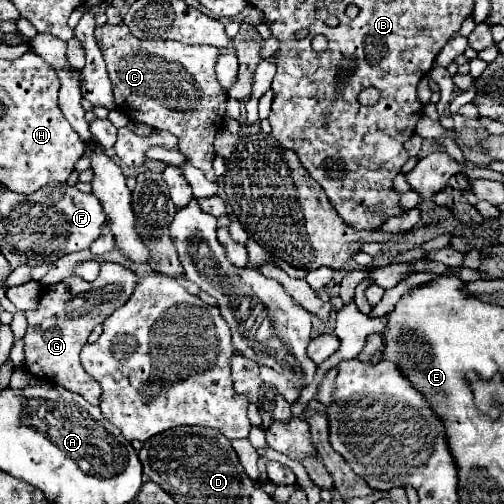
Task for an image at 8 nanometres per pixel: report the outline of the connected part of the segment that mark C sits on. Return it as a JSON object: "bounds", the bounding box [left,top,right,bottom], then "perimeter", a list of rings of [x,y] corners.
{"bounds":[96,22,228,180],"perimeter":[[[124,22],[118,26],[106,24],[102,28],[96,28],[96,42],[98,42],[98,48],[102,50],[102,56],[112,80],[116,108],[122,110],[130,120],[144,122],[154,128],[176,134],[180,152],[188,158],[188,162],[196,166],[198,170],[202,170],[208,180],[216,180],[216,174],[212,170],[212,160],[216,156],[212,148],[212,140],[218,134],[218,130],[224,128],[226,102],[228,102],[228,94],[218,84],[216,72],[214,72],[220,50],[216,46],[186,46],[172,40],[158,40],[158,42],[138,40],[132,36],[128,26],[124,26]]]}

